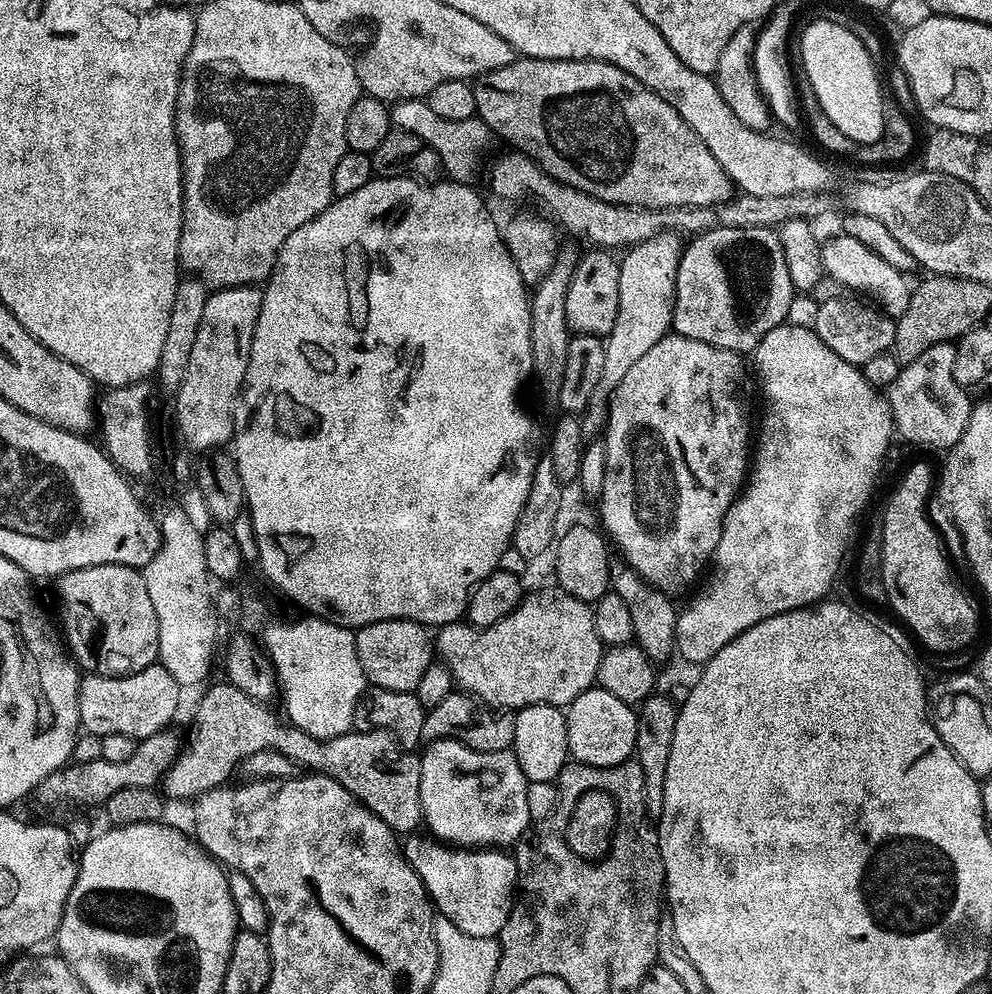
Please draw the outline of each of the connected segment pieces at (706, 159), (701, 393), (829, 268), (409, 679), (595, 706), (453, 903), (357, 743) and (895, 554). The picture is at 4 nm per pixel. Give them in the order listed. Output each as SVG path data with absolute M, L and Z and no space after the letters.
M517 58L510 66L502 66L498 70L490 70L475 77L472 84L474 90L474 102L476 103L476 116L484 121L489 133L501 136L505 140L505 145L511 146L517 152L524 152L531 160L539 164L540 169L548 176L553 176L558 182L574 186L602 202L611 204L625 204L635 208L693 208L694 206L710 206L711 204L722 204L729 199L730 181L728 176L718 166L714 154L706 150L702 138L694 134L694 130L654 90L642 86L638 78L634 78L626 70L622 70L613 64L607 64L601 60L530 60L527 58Z
M667 334L631 366L608 403L607 425L602 434L602 443L606 450L606 482L602 482L602 494L598 501L600 516L604 522L603 531L615 547L616 544L620 547L620 552L624 555L621 556L623 563L631 566L644 581L660 592L677 594L676 592L686 591L695 582L696 575L703 570L704 563L707 560L709 563L715 557L718 538L722 534L722 522L745 483L746 473L750 468L750 440L748 444L748 408L744 405L744 360L745 357L739 352L715 348L694 338Z
M847 234L839 235L832 236L829 240L825 239L820 250L826 275L831 280L837 280L841 289L851 290L853 293L863 294L865 297L873 296L873 298L868 298L875 301L886 315L893 318L902 316L906 312L907 306L910 305L914 289L912 284L908 285L909 277L900 269L890 266L890 262L886 262L886 258L874 254L874 250L870 250L870 246L862 246L862 242L858 242L858 238Z
M383 620L382 622L374 622L367 624L361 628L355 629L356 645L358 646L358 662L362 662L362 670L364 671L364 679L372 688L385 688L391 692L415 692L418 681L422 679L422 674L426 674L428 665L434 660L434 640L430 635L429 629L422 624L415 624L413 620Z
M587 688L574 702L567 705L568 755L577 764L589 764L595 768L613 768L629 759L636 750L637 709L614 698L605 688Z
M409 835L402 851L408 865L422 878L435 911L474 938L499 937L518 888L515 859L496 846L449 846L431 835L420 835Z
M233 684L210 685L196 704L188 740L186 736L175 762L164 776L163 795L169 801L195 801L197 796L227 785L233 779L232 771L235 768L237 771L250 754L258 750L278 750L278 754L286 754L286 758L301 769L334 778L334 782L350 790L354 798L378 814L378 818L382 818L393 832L412 834L419 829L416 827L421 827L419 755L404 754L408 756L380 760L379 731L353 730L338 738L319 740L306 734L306 730L285 722L279 715L276 717L268 707L267 703L250 698Z
M912 464L904 472L900 485L892 492L888 505L884 508L884 525L878 529L882 546L882 574L886 600L904 619L904 624L925 644L936 652L956 652L964 648L976 636L976 608L968 601L968 596L952 581L952 572L948 569L950 556L945 551L941 533L933 524L929 515L930 501L934 496L934 472L928 464Z

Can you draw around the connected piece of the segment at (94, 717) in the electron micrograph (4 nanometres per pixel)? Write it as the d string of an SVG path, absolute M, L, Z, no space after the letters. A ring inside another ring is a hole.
M159 662L129 676L88 674L80 681L80 727L87 735L126 734L138 742L165 731L180 708L182 687Z

